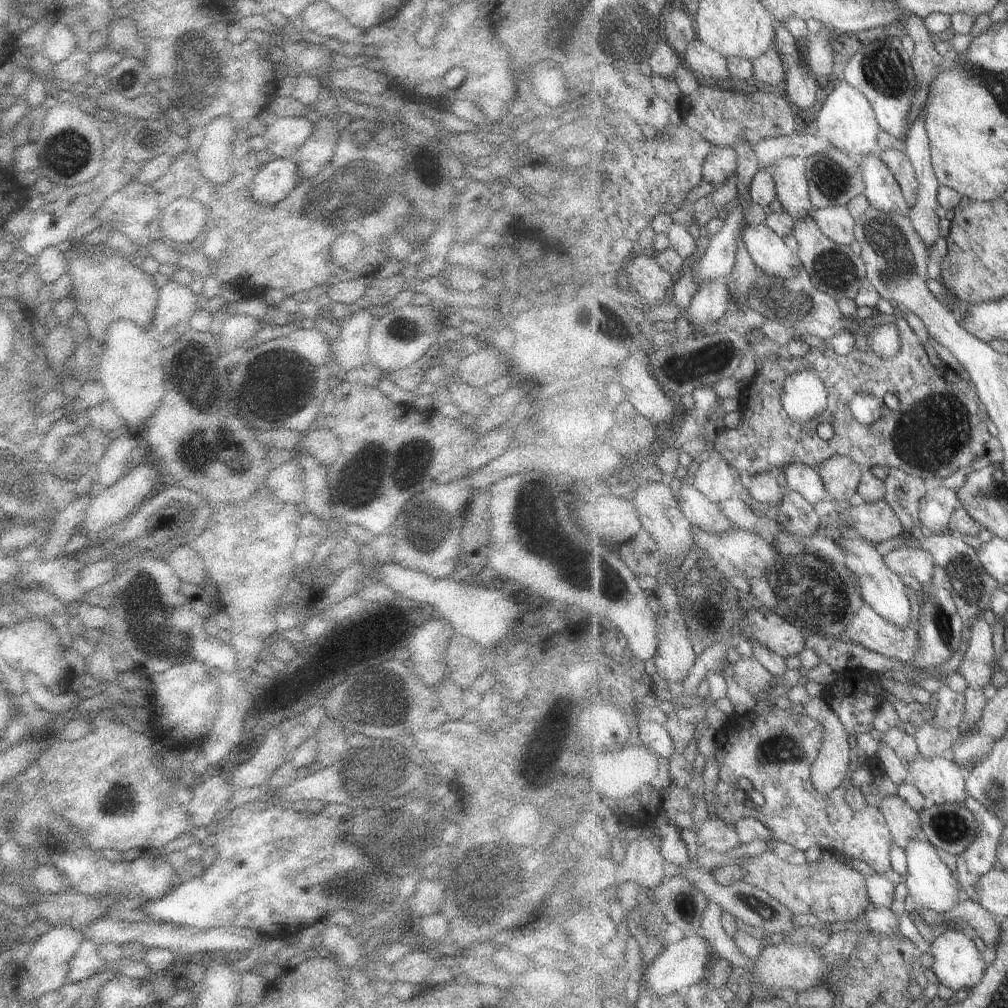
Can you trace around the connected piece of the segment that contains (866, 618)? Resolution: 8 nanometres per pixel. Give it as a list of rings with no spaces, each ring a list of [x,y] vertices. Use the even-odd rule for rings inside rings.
[[[865,602],[852,624],[840,636],[846,642],[863,644],[870,650],[879,652],[904,663],[912,663],[920,650],[920,626],[912,623],[901,627],[879,615]]]

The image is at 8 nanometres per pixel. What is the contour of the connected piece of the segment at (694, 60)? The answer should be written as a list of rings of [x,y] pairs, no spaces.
[[[700,38],[691,42],[683,58],[684,63],[704,81],[726,80],[728,76],[732,78],[727,56]]]

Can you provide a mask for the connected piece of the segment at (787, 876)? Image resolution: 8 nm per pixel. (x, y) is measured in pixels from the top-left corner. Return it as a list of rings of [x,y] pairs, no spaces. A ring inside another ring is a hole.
[[[769,849],[762,855],[747,856],[745,861],[740,862],[747,870],[746,881],[769,892],[796,915],[814,914],[832,924],[840,921],[848,923],[866,915],[872,908],[867,876],[844,862],[829,859],[794,864]]]

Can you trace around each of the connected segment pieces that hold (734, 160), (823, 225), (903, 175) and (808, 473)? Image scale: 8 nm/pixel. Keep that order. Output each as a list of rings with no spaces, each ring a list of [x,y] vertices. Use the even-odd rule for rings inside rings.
[[[715,146],[703,168],[706,181],[724,186],[730,176],[739,172],[739,152],[734,147]]]
[[[829,206],[814,214],[820,228],[837,243],[853,245],[857,241],[857,220],[848,206]]]
[[[888,148],[880,153],[884,162],[892,169],[902,185],[906,200],[913,206],[919,201],[919,177],[917,170],[907,152],[901,152],[896,148]]]
[[[796,463],[784,471],[789,488],[803,494],[812,504],[829,499],[821,472],[815,466]]]

